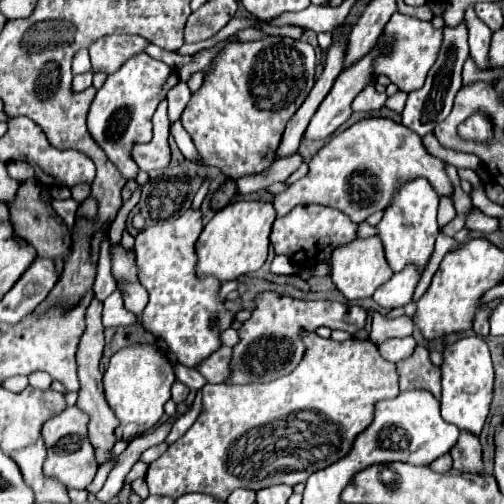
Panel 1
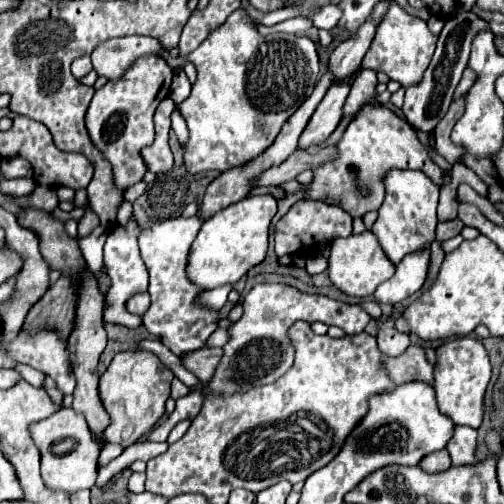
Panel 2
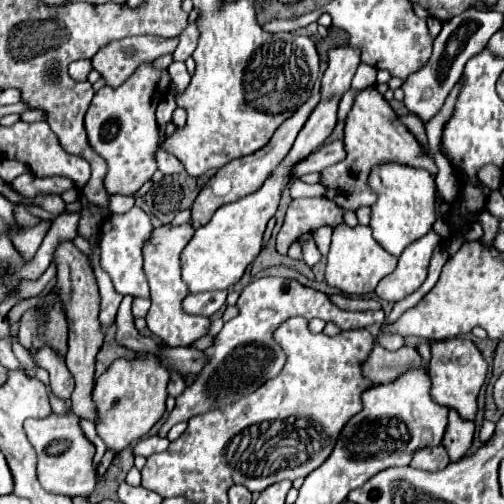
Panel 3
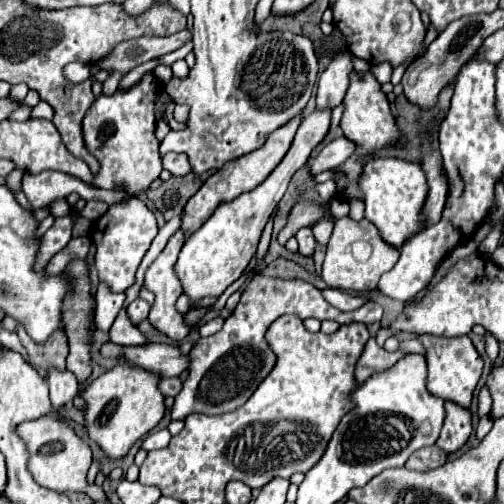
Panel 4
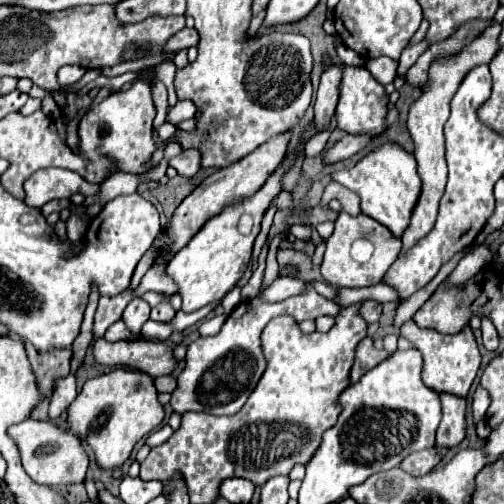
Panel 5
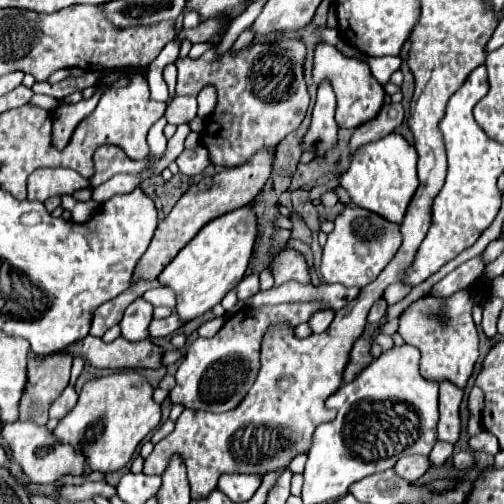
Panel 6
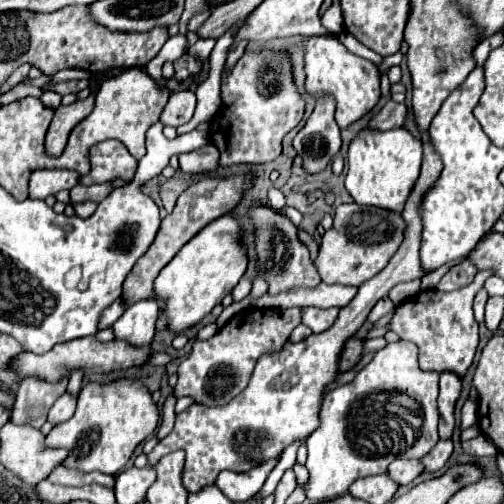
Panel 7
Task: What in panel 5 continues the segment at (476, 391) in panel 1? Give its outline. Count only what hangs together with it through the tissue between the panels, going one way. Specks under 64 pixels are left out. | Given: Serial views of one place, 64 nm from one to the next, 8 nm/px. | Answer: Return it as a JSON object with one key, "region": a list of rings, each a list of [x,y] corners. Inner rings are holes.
{"region":[[[406,320],[400,326],[400,336],[410,340],[410,344],[422,352],[422,380],[426,386],[434,388],[436,392],[452,392],[462,398],[468,394],[480,368],[480,352],[470,326],[464,326],[458,334],[440,334],[434,328],[420,328],[414,320]]]}

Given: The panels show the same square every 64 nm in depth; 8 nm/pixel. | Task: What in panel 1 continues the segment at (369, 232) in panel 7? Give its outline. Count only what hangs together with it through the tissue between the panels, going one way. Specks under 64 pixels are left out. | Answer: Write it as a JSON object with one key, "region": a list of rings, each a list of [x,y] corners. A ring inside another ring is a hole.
{"region":[[[378,236],[356,238],[350,244],[336,248],[336,252],[332,252],[330,262],[332,262],[332,282],[348,300],[360,300],[360,298],[372,296],[376,292],[376,288],[380,284],[384,284],[386,280],[390,280],[394,274],[386,262],[384,248],[382,248]]]}

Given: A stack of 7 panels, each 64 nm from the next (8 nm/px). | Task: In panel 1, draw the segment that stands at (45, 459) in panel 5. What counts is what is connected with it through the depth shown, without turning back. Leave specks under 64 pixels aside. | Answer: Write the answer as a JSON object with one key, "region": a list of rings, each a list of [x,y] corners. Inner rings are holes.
{"region":[[[68,406],[64,412],[52,416],[48,422],[42,424],[42,440],[46,444],[46,462],[44,462],[44,474],[48,478],[56,478],[66,488],[84,490],[96,476],[98,462],[94,456],[94,446],[88,440],[88,414],[80,412],[76,406]]]}

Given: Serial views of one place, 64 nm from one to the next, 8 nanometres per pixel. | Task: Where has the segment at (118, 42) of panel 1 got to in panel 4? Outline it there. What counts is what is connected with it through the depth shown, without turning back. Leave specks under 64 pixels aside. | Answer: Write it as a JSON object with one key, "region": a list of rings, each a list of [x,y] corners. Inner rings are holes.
{"region":[[[182,30],[176,32],[172,36],[166,38],[152,38],[152,36],[144,36],[144,38],[134,38],[134,40],[126,40],[124,44],[118,44],[112,52],[112,56],[108,56],[108,60],[98,62],[100,68],[110,68],[114,70],[112,78],[108,78],[104,82],[102,94],[114,94],[118,90],[118,82],[120,78],[132,70],[134,66],[148,62],[156,56],[168,54],[178,50],[180,46],[192,42],[192,32],[190,30]]]}

